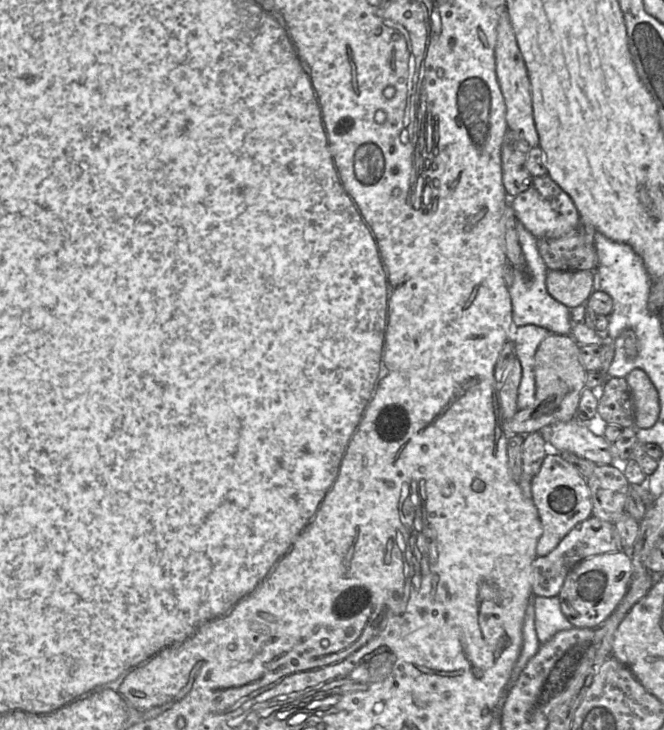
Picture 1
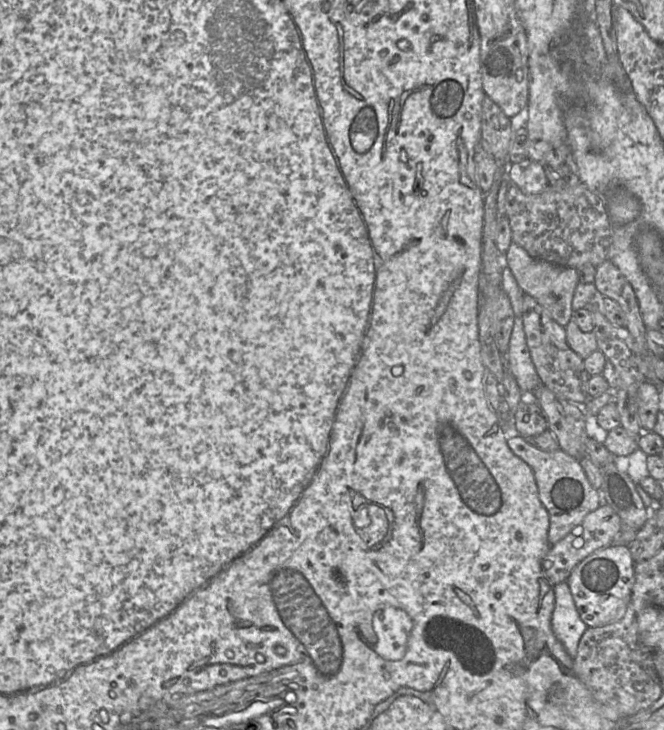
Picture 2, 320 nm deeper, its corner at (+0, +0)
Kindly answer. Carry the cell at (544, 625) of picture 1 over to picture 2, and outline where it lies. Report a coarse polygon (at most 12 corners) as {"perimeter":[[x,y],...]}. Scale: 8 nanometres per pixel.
{"perimeter":[[567,582],[554,585],[552,631],[575,658],[588,627]]}

